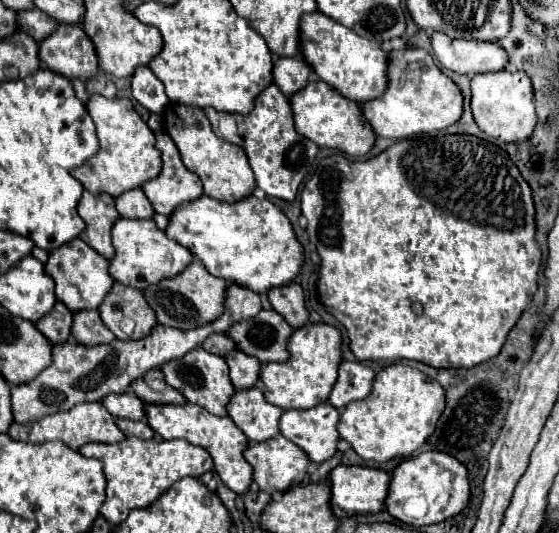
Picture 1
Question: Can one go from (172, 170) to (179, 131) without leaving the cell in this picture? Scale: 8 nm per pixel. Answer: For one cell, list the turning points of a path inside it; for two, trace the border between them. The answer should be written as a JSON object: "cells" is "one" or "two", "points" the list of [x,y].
{"cells":"two","points":[[163,131],[166,131],[166,134],[170,135],[170,138],[175,142],[175,147],[178,147],[179,155],[182,157],[182,162],[192,172]]}

